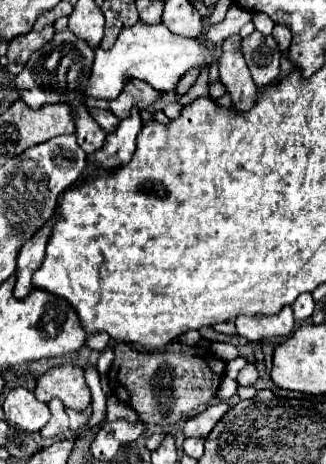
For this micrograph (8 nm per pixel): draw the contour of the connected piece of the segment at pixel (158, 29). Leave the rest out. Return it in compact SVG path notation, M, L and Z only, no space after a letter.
M138 21L136 25L122 29L116 43L108 51L100 47L94 49L94 65L92 65L90 81L84 93L86 97L92 97L92 99L112 101L122 93L124 83L128 79L146 81L156 91L168 93L176 89L178 81L190 69L198 69L198 71L210 69L212 63L214 63L214 49L210 49L204 41L174 35L166 29L164 23L148 25L144 21Z

